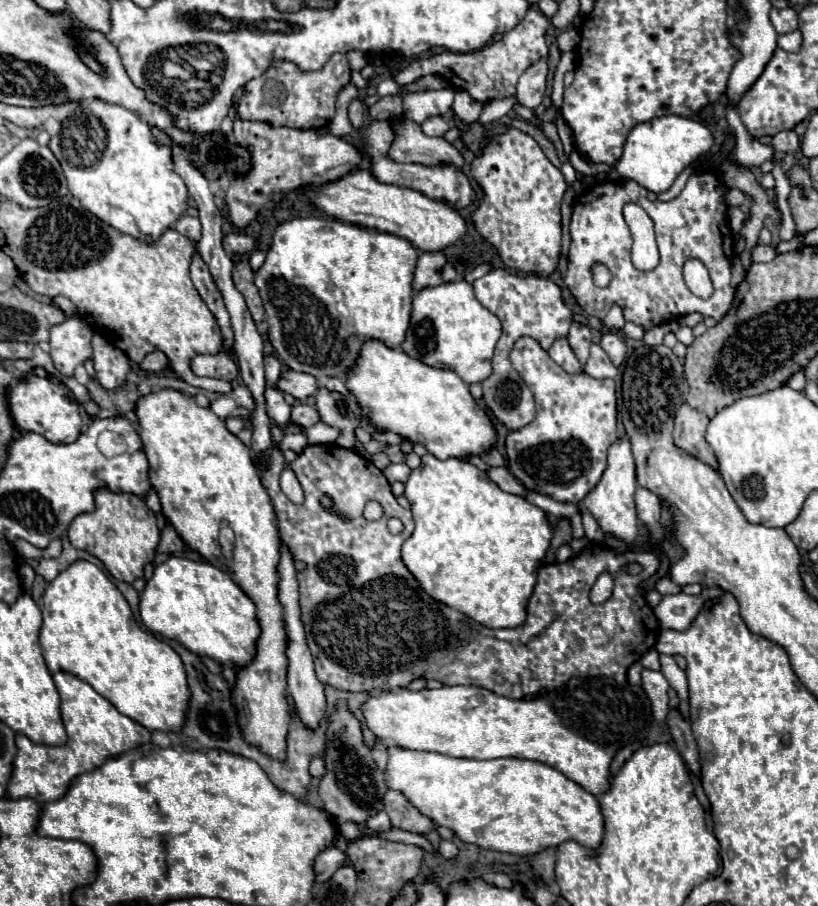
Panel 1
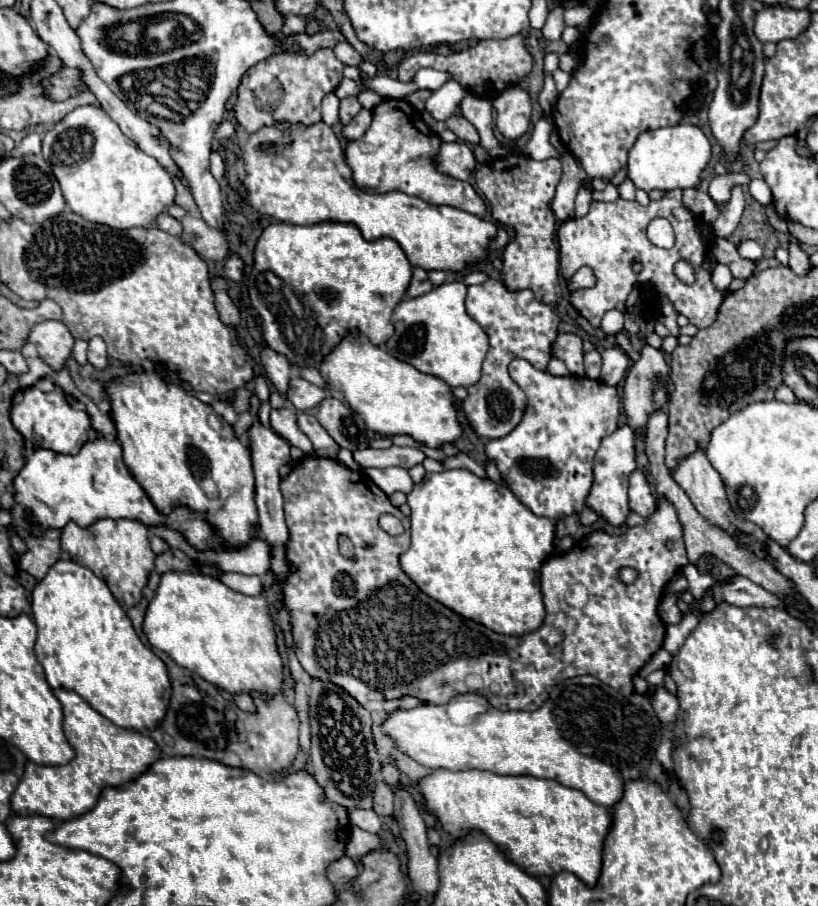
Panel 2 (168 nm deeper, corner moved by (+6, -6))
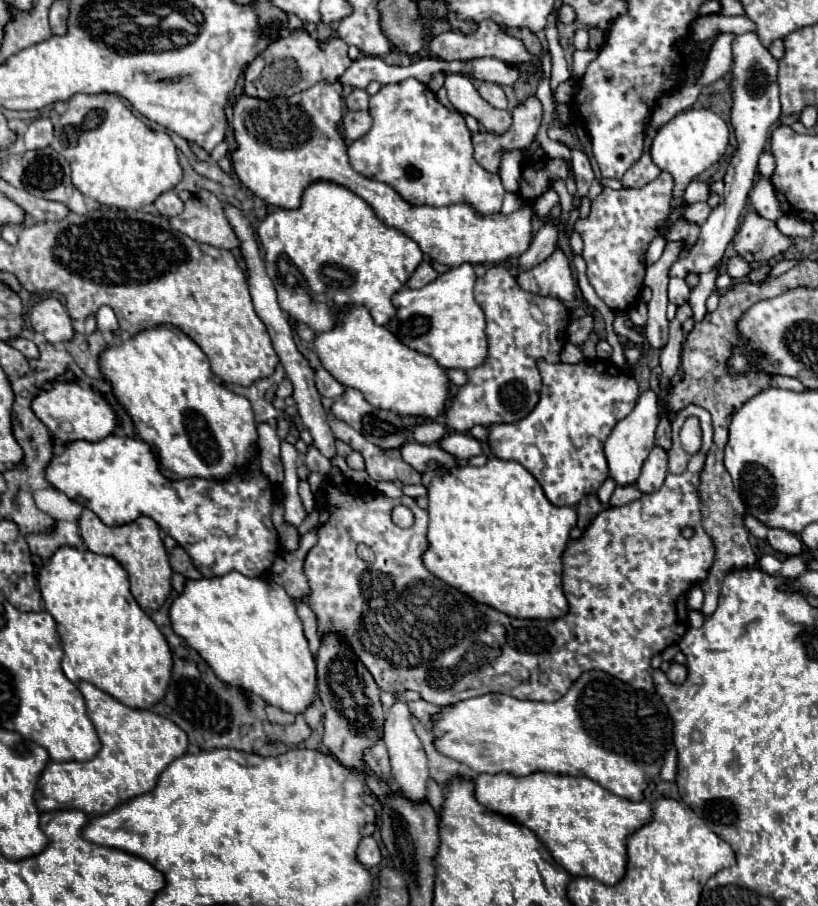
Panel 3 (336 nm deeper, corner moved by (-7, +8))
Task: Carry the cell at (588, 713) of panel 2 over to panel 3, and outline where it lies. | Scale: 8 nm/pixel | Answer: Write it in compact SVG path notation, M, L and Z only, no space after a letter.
M603 671L581 673L569 691L553 703L521 701L503 693L485 693L433 713L431 721L435 749L459 763L469 765L475 773L505 771L511 775L527 775L533 771L549 771L589 777L607 791L631 801L639 801L643 797L643 791L659 775L663 759L673 745L673 723L663 699L657 693L633 689Z

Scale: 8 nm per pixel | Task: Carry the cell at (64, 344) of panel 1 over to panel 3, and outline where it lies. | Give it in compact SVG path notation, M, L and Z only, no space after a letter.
M47 297L33 307L31 325L35 331L43 333L49 343L67 343L75 335L73 319L65 305L55 297Z

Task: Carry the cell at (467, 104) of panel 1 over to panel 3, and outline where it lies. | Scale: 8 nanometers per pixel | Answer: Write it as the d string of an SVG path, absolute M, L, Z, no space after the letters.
M481 83L481 85L477 87L477 91L479 91L479 95L481 95L489 105L499 107L499 109L507 109L507 99L505 99L505 93L503 93L503 89L501 89L499 85L495 85L495 83Z

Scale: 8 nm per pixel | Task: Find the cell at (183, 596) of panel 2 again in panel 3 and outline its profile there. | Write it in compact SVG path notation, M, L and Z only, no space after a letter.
M237 571L211 579L187 579L183 593L171 603L169 619L173 631L211 665L223 683L251 691L287 713L303 713L315 699L315 661L309 653L309 645L291 597L275 581L245 577Z

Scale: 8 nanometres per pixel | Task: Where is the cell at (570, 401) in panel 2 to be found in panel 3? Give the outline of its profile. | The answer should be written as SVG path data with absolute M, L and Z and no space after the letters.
M587 359L577 365L537 361L543 377L537 407L517 423L489 427L495 457L521 463L543 487L547 499L561 507L575 507L585 495L595 495L609 477L603 443L617 421L625 419L639 397L637 381L621 367Z

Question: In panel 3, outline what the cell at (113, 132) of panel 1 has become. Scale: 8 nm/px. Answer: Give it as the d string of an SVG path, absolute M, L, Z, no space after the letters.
M75 95L67 103L67 111L55 123L55 139L51 147L67 157L73 171L73 185L85 197L113 209L149 209L161 193L175 189L175 185L183 179L177 147L173 145L169 135L149 129L129 107L121 103L117 95Z

